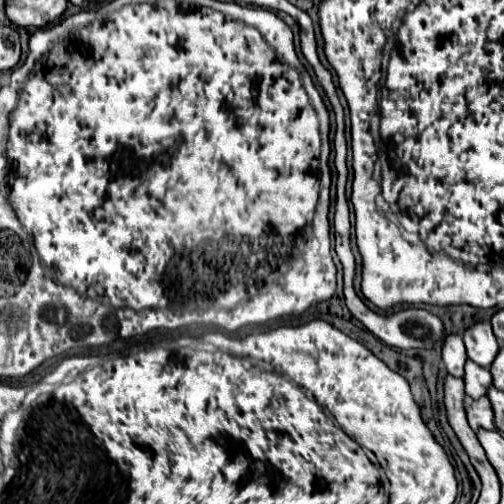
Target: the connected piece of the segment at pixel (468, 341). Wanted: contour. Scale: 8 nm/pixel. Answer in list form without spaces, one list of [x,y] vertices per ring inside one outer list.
[[[477,322],[465,330],[463,342],[467,348],[467,356],[483,368],[489,368],[493,358],[497,356],[501,344],[495,340],[489,322]]]

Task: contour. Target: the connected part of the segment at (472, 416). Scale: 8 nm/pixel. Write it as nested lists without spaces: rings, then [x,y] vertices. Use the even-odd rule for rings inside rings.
[[[465,396],[465,412],[467,412],[469,426],[475,432],[477,432],[477,428],[487,428],[487,430],[495,428],[493,410],[491,410],[491,404],[489,404],[487,396],[483,396],[479,400],[475,400],[471,396]]]

